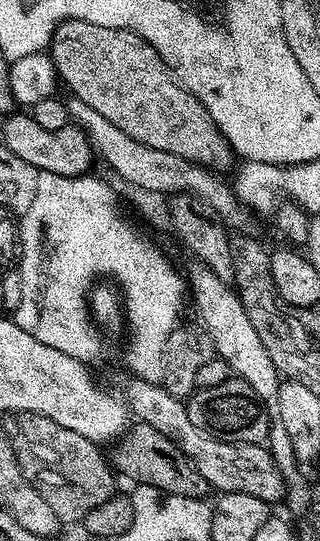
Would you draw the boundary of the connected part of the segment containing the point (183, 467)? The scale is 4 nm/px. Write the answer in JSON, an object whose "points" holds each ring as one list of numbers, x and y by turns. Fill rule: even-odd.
{"points":[[135,423,122,433,113,448,114,453,111,451,108,459,115,473,119,477,127,476,128,479,134,480,135,485,147,484,170,496,180,498,206,500,211,495,211,486,204,482,204,478,200,478,200,470,196,470,189,458,171,440,164,438,160,430,152,430,152,426]]}

